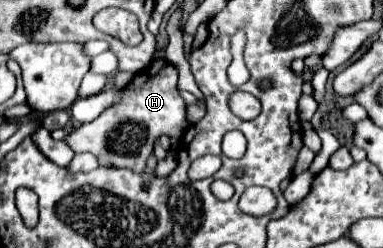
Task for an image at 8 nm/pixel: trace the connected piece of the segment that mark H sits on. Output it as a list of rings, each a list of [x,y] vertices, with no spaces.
[[[153,59],[139,73],[139,77],[141,78],[135,78],[135,91],[129,91],[129,85],[127,85],[119,103],[107,107],[95,121],[83,123],[65,139],[75,153],[89,151],[99,159],[99,165],[143,171],[147,157],[153,153],[153,143],[157,141],[157,137],[161,137],[161,135],[183,135],[183,131],[187,129],[189,123],[185,119],[185,101],[177,93],[177,69],[163,59]]]

